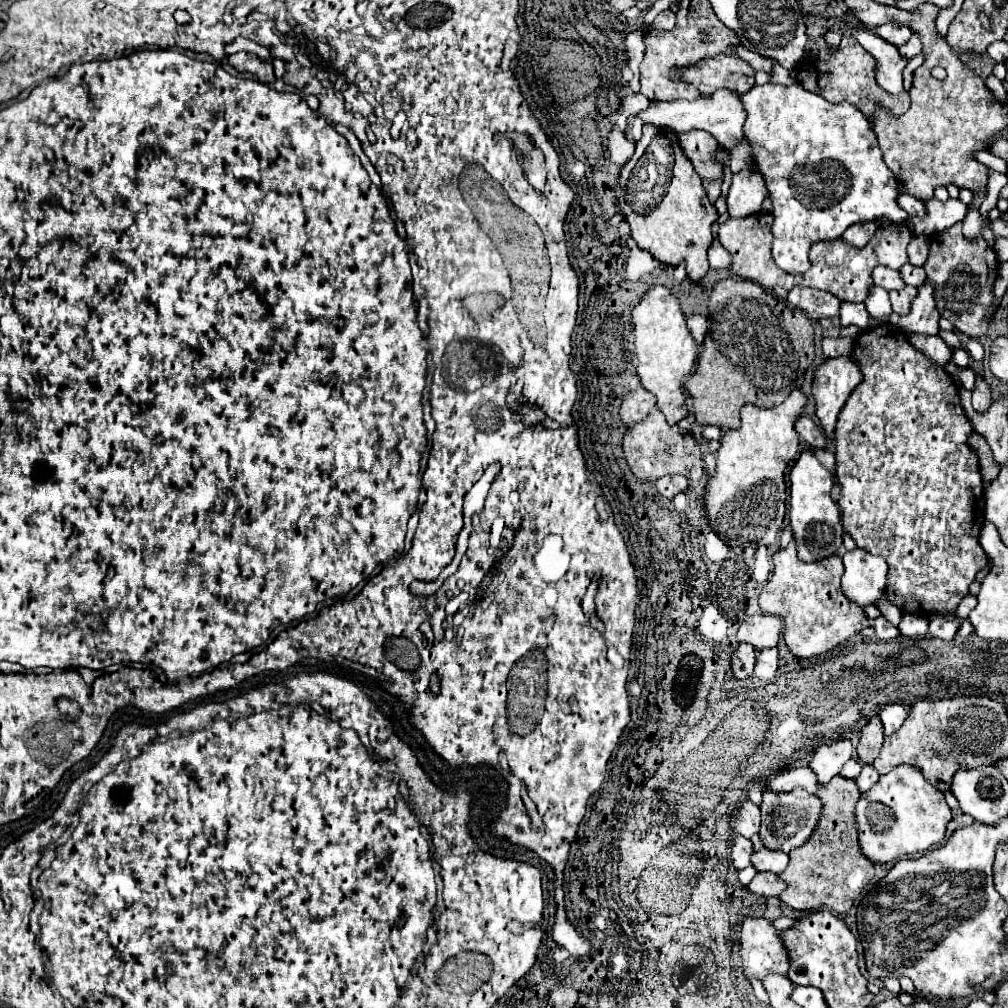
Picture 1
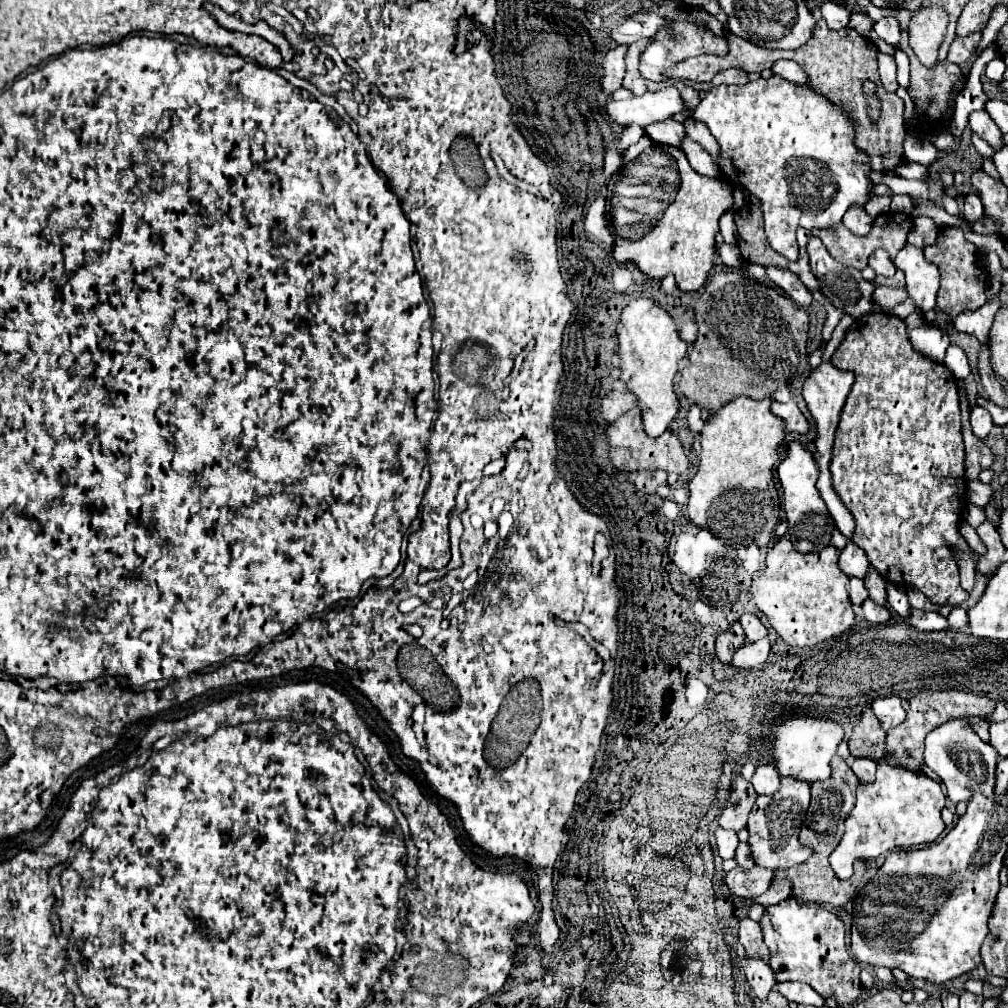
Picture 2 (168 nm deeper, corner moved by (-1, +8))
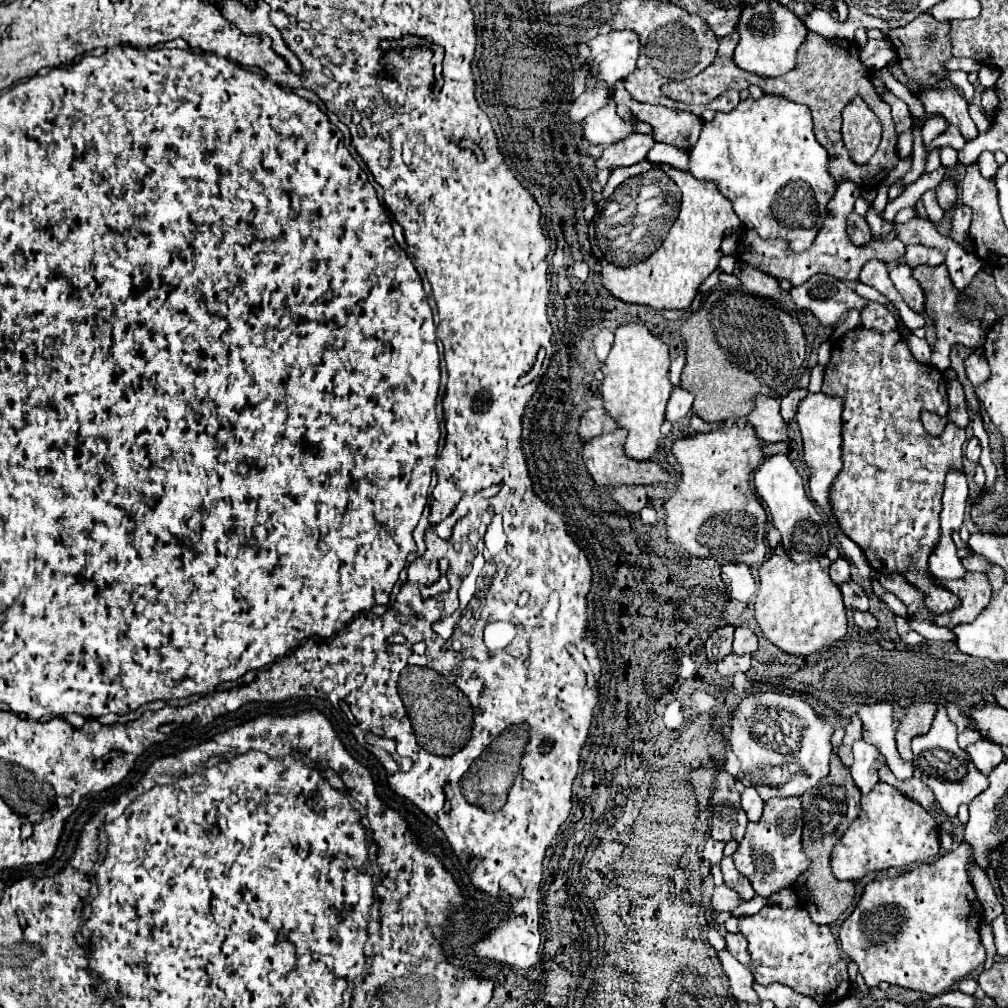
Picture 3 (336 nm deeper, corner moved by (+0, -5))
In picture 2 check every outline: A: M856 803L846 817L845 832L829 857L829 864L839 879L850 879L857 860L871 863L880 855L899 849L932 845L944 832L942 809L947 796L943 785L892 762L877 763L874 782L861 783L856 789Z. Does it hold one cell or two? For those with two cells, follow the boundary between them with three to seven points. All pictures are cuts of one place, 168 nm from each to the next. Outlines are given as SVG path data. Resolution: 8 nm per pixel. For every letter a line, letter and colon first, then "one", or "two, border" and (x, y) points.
A: one

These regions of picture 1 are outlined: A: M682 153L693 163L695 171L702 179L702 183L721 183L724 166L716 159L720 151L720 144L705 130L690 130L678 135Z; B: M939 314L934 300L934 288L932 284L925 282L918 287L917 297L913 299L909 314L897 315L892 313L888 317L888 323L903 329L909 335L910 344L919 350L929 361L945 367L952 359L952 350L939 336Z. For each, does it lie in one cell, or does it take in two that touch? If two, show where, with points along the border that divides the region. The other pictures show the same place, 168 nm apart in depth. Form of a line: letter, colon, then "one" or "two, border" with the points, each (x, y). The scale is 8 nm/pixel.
A: one
B: two, border (908, 334), (915, 332), (925, 335), (937, 335)

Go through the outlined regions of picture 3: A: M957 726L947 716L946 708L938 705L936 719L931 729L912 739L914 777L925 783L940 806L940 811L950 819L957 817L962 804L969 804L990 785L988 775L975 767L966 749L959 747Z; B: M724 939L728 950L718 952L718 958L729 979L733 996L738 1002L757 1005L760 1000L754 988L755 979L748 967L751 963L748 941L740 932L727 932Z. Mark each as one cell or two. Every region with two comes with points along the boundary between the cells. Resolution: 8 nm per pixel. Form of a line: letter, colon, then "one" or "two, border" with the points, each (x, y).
A: one
B: two, border (728, 949), (730, 954), (747, 966)

